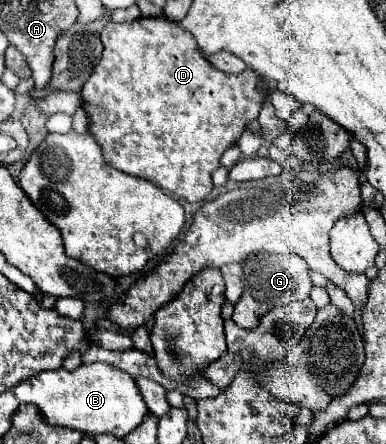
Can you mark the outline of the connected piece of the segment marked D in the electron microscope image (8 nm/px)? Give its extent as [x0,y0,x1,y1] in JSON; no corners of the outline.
[81,17,261,201]

